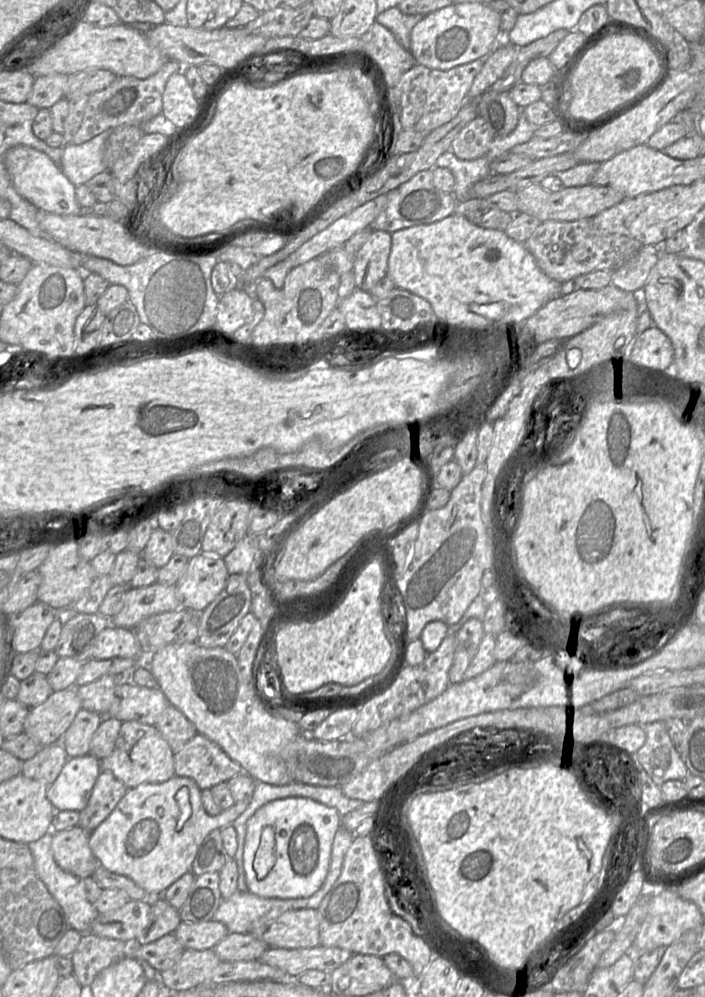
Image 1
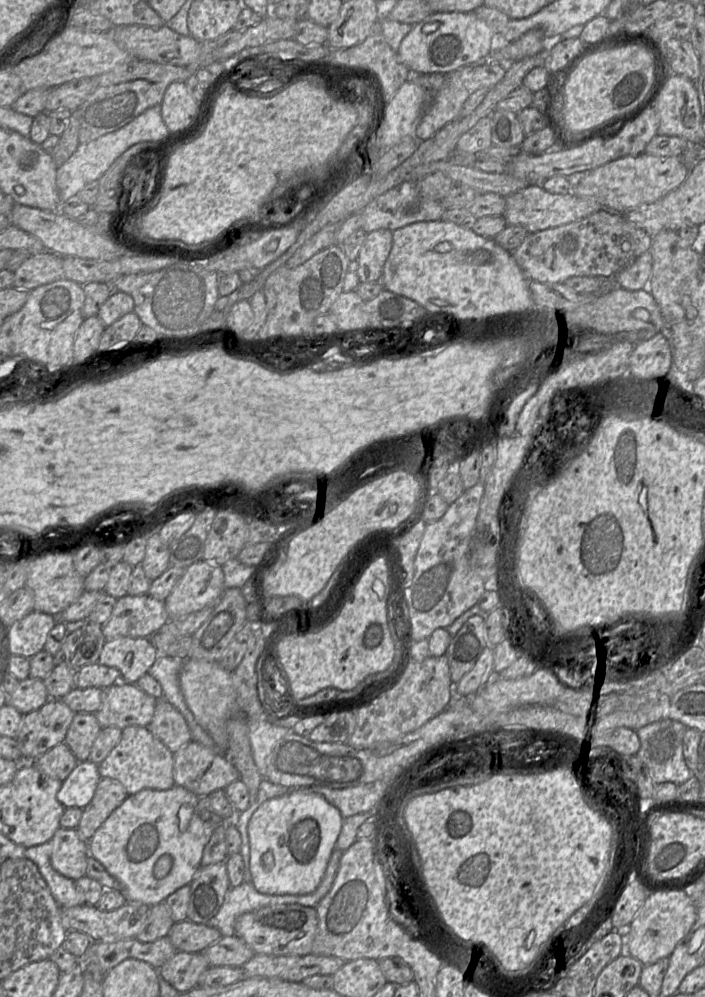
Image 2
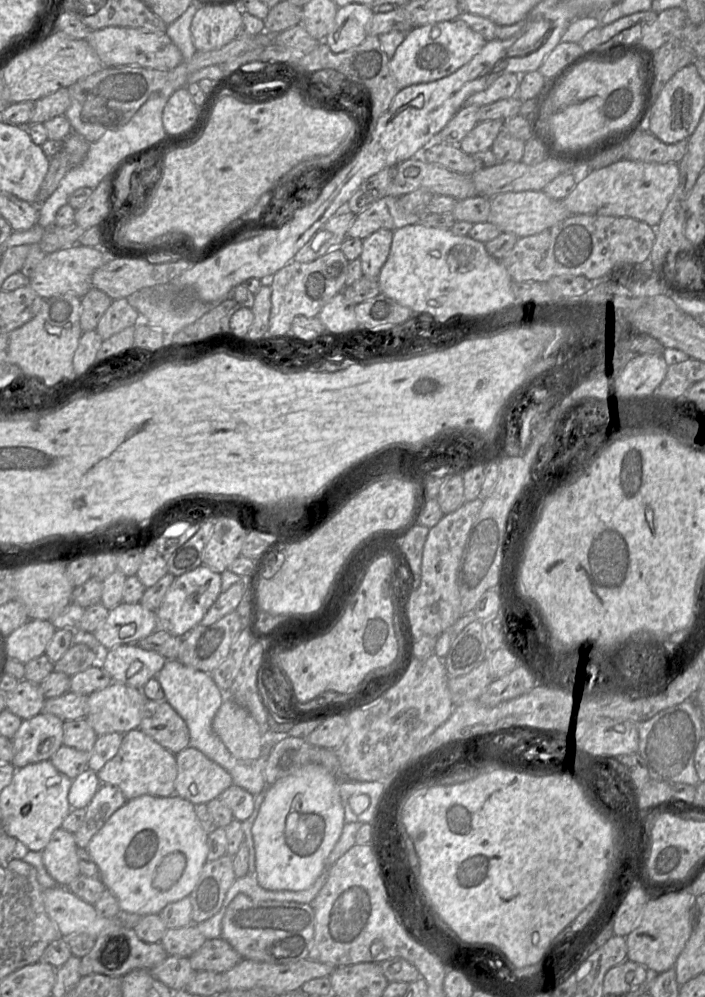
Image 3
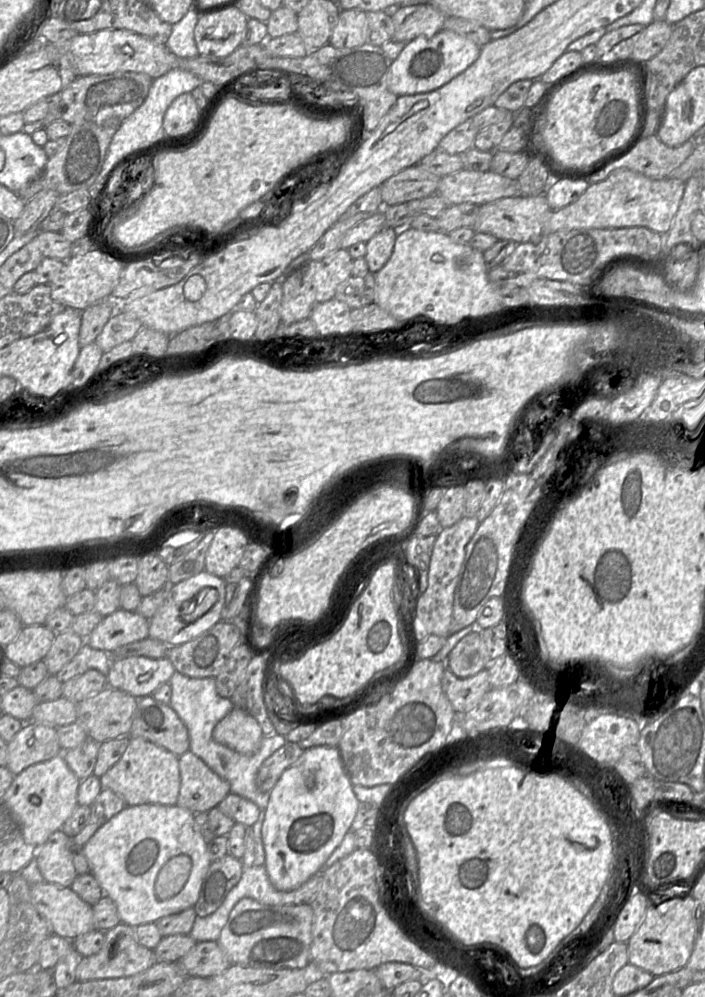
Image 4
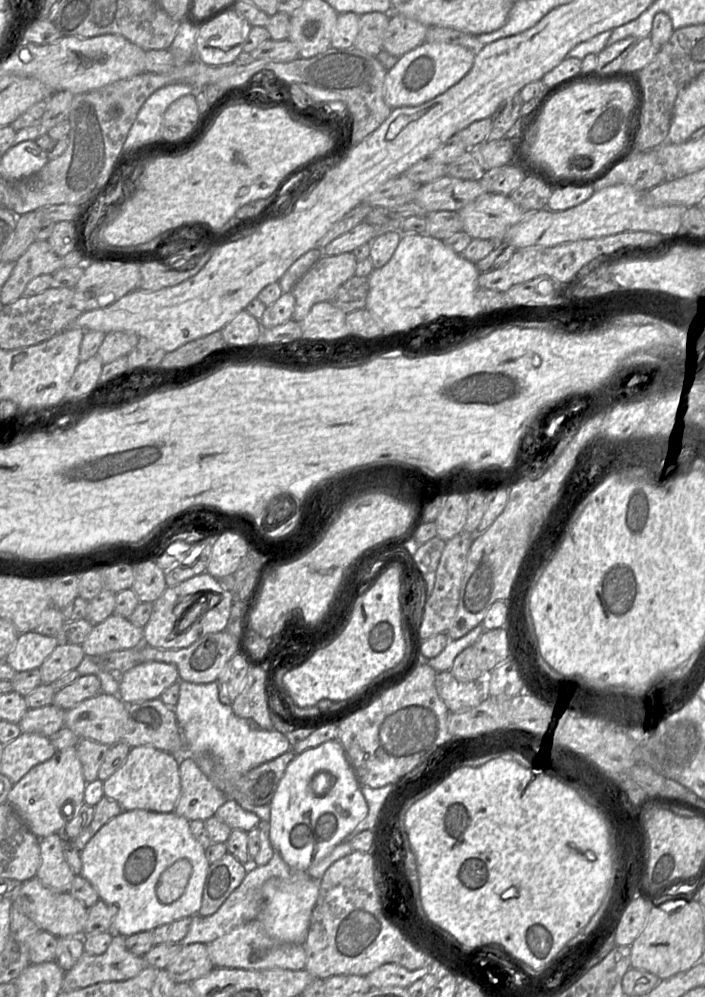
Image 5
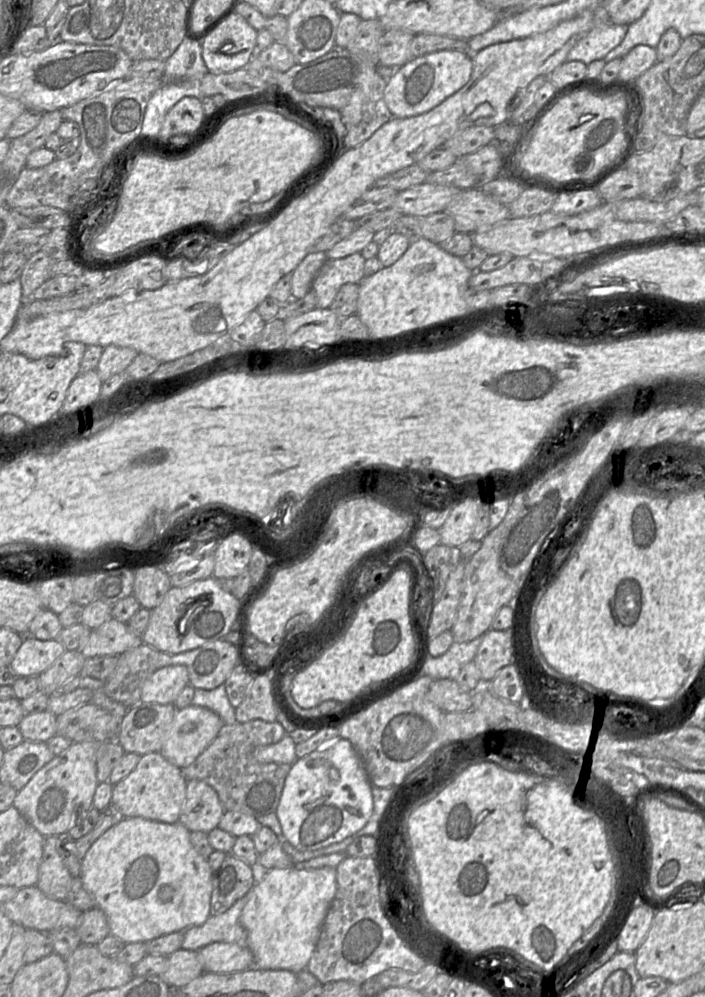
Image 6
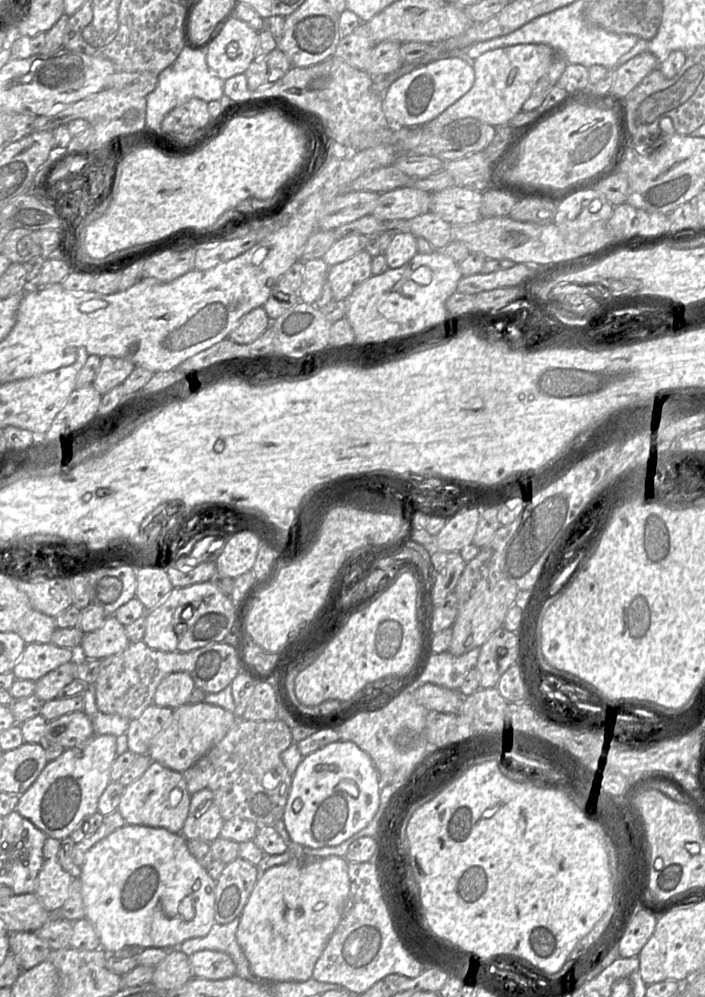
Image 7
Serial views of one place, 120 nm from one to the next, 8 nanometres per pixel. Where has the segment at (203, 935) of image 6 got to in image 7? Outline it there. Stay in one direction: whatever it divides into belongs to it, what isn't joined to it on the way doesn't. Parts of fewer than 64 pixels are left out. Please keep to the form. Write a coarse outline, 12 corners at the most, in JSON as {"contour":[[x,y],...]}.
{"contour":[[240,917],[215,923],[206,936],[178,948],[188,957],[201,950],[224,952],[236,976],[260,981],[236,940]]}

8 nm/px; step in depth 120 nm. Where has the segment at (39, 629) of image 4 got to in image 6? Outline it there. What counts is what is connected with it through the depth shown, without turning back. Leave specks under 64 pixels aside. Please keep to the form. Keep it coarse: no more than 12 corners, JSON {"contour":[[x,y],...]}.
{"contour":[[24,636],[9,667],[39,676],[66,651],[58,639]]}

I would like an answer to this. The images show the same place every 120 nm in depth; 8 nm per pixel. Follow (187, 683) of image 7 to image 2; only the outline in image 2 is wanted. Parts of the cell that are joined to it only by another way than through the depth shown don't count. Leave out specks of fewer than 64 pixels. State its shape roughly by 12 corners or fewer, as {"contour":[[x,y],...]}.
{"contour":[[150,637],[106,641],[98,663],[137,684],[157,656]]}

